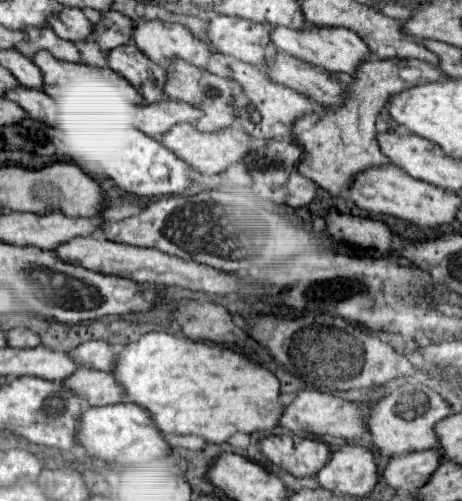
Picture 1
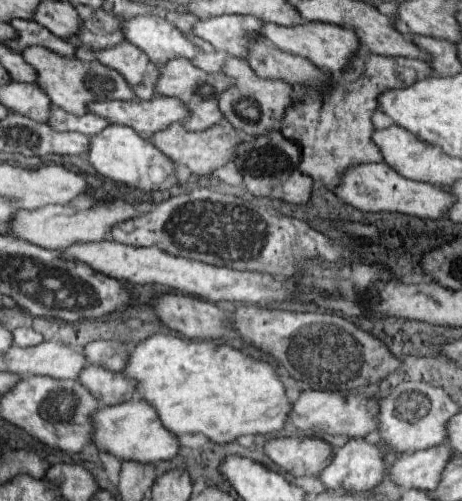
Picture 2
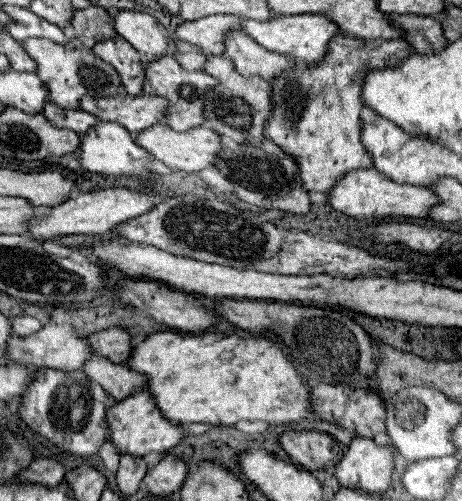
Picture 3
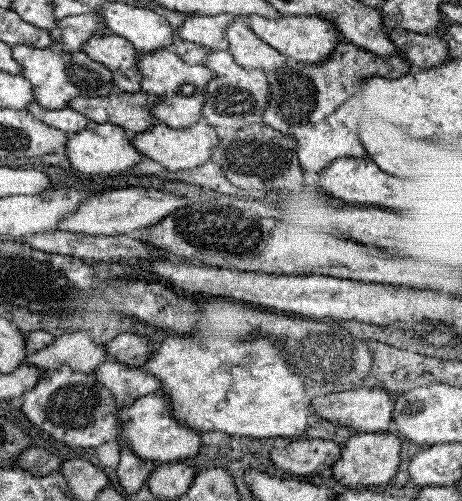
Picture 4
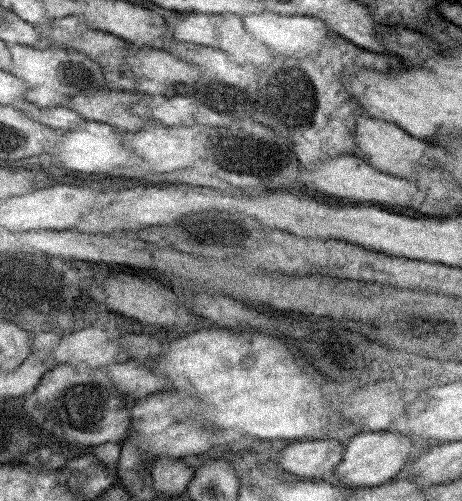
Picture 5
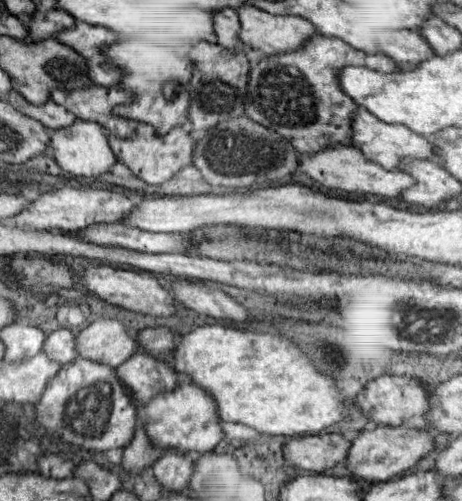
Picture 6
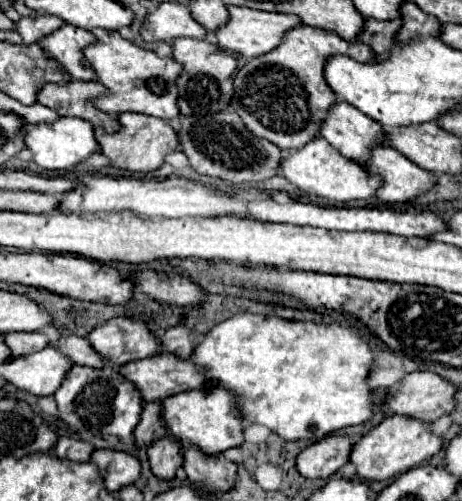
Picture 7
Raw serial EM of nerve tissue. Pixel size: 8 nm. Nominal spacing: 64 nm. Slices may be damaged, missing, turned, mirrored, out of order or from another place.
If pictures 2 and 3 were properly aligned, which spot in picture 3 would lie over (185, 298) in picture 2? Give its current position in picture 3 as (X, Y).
(182, 295)

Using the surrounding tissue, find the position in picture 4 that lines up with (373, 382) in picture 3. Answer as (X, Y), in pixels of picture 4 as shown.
(375, 383)

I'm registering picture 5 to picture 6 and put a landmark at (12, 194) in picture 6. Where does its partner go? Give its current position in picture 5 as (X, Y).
(2, 192)

